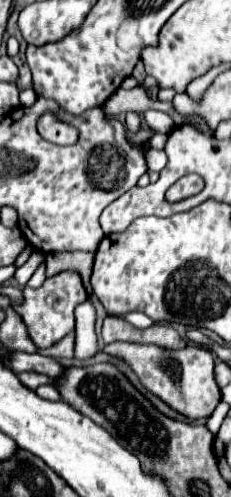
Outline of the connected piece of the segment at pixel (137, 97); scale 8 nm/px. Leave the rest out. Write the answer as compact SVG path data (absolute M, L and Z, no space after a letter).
M135 87L135 89L131 89L131 91L117 89L117 91L107 99L107 103L103 105L103 111L105 111L107 115L119 115L119 113L127 113L127 111L147 111L147 109L157 109L157 111L167 113L167 115L175 121L175 125L185 125L185 123L189 123L187 117L175 113L171 101L167 101L167 103L165 103L165 101L159 101L159 99L151 101L147 95L143 95L141 87Z

